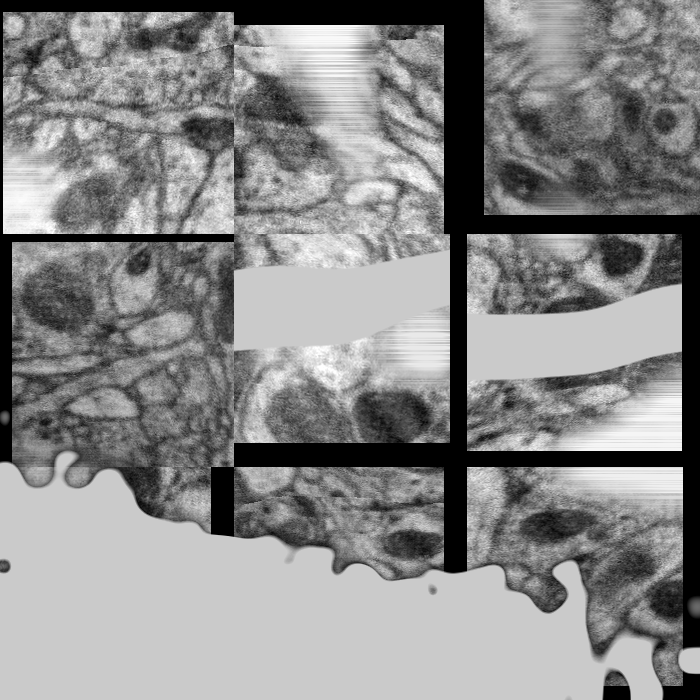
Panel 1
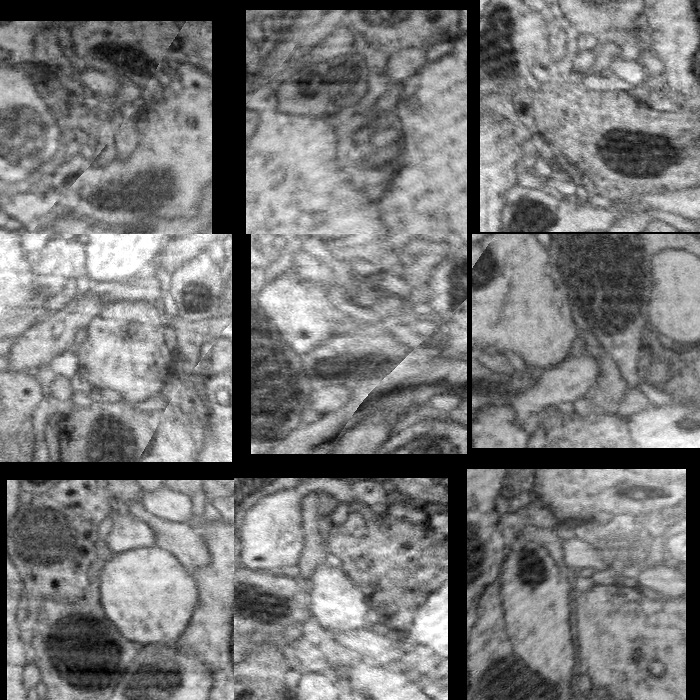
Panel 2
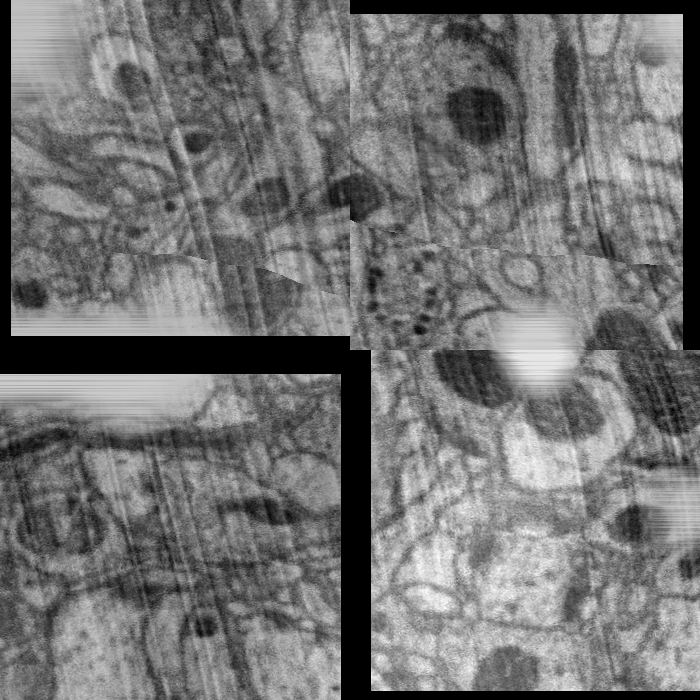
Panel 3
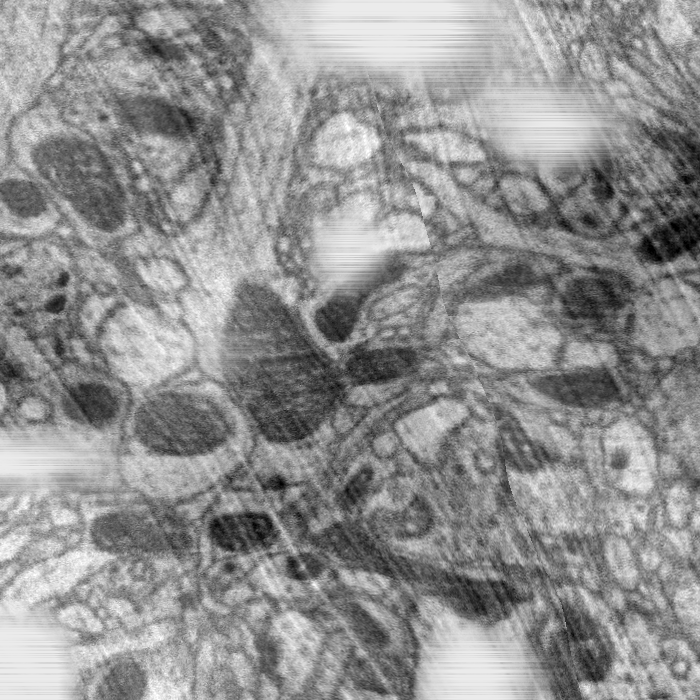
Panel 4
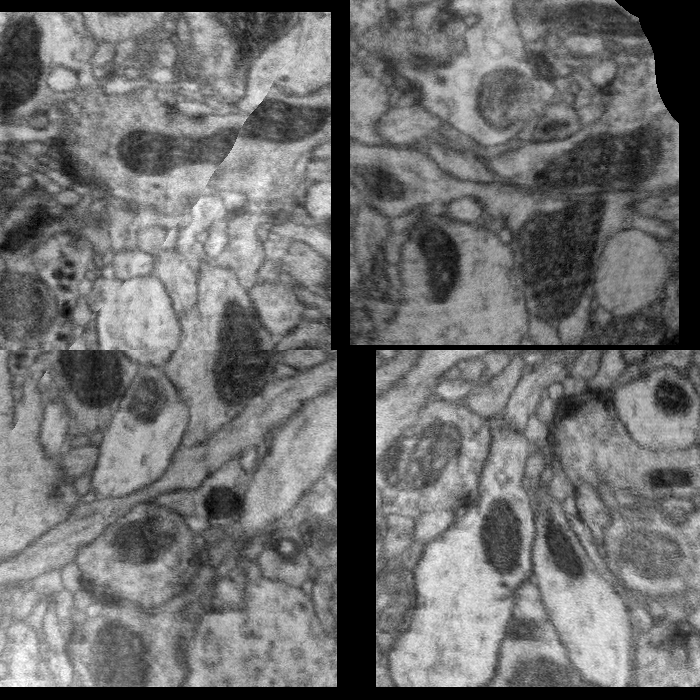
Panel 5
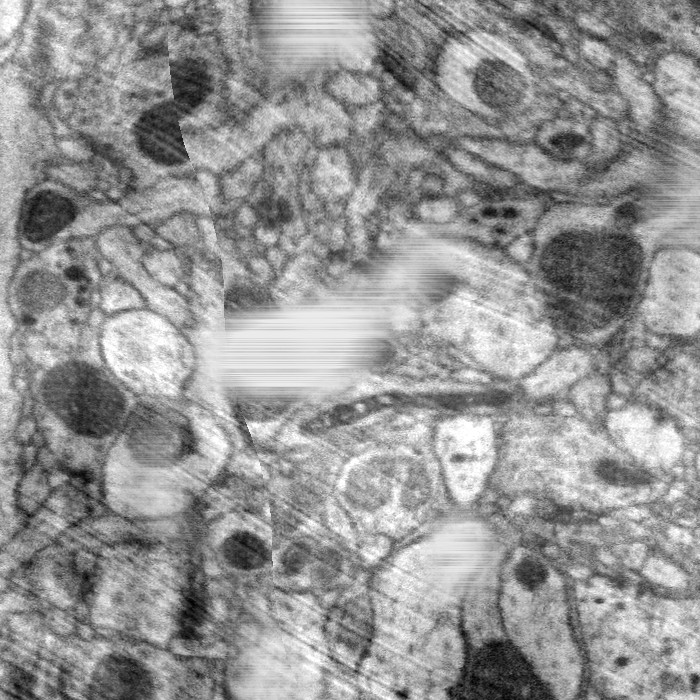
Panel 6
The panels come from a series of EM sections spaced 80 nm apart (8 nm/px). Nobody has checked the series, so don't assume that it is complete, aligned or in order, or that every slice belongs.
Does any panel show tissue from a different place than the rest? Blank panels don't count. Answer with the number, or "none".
none

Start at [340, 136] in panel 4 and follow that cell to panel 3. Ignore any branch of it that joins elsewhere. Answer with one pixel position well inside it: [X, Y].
[642, 140]

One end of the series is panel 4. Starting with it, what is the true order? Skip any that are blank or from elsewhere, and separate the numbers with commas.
4, 1, 3, 6, 2, 5

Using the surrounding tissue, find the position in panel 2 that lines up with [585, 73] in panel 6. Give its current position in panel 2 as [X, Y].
[90, 107]

